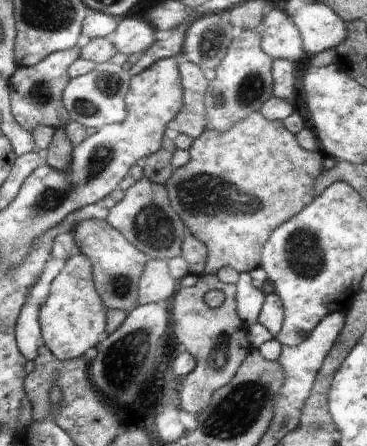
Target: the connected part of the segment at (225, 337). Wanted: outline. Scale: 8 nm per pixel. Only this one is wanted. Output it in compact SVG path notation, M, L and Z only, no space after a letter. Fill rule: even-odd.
M204 273L199 276L195 285L178 287L168 303L173 333L176 333L176 339L186 347L186 352L196 360L192 373L184 379L182 389L180 389L180 405L191 415L200 415L210 405L212 395L230 383L242 365L242 361L252 349L248 341L248 327L237 312L236 293L236 284L222 282L216 274ZM212 290L225 293L224 303L220 307L208 307L204 301L204 295Z

